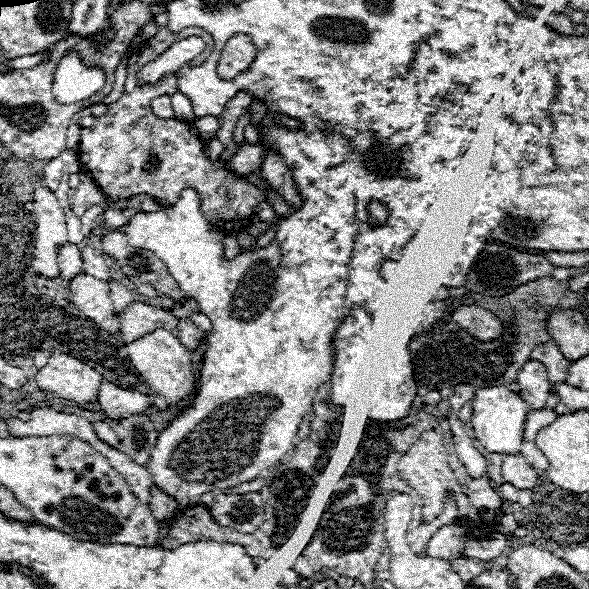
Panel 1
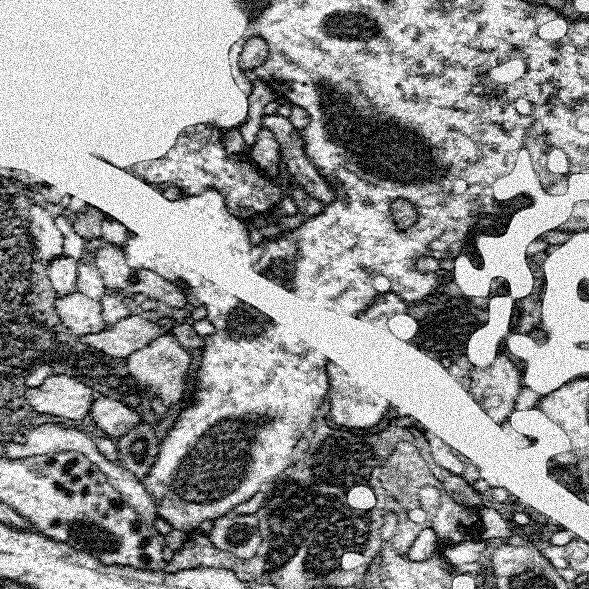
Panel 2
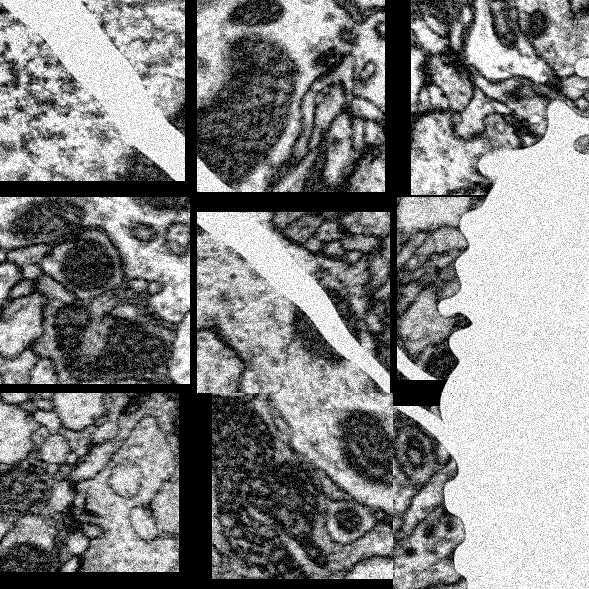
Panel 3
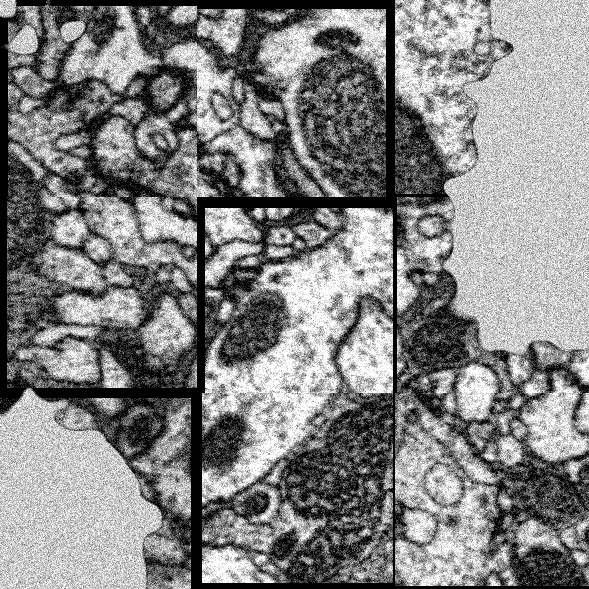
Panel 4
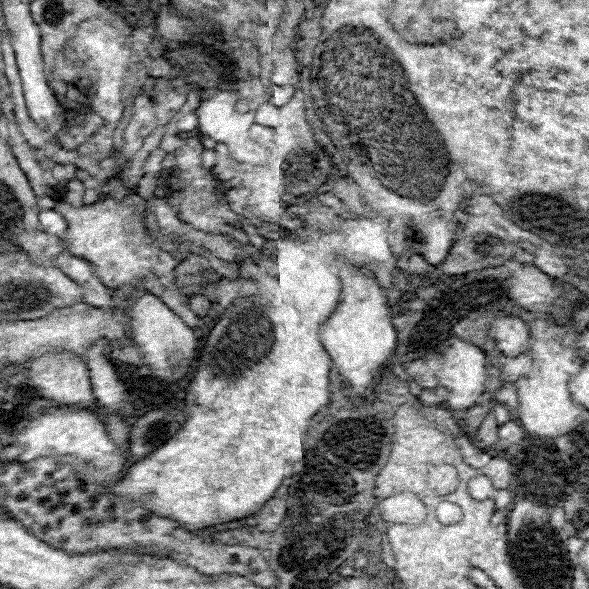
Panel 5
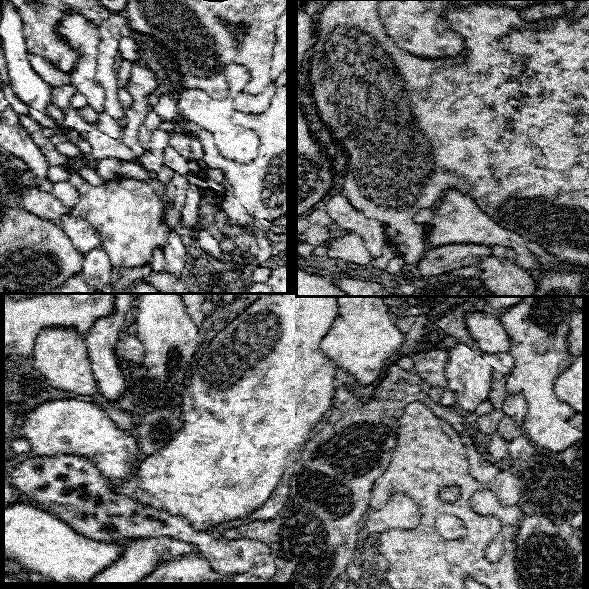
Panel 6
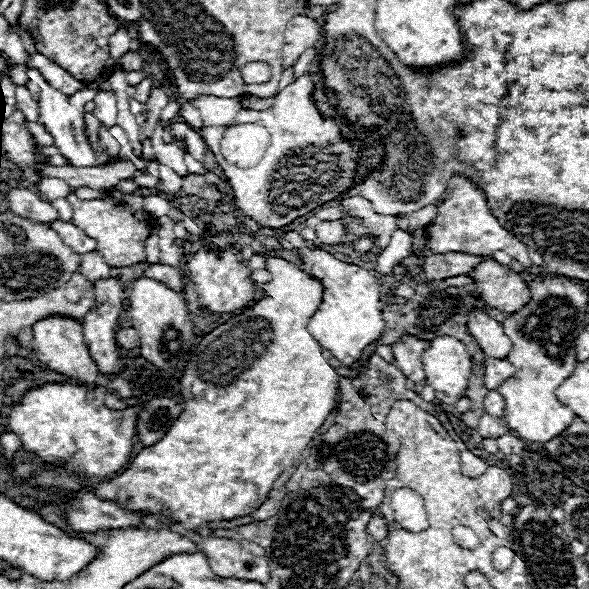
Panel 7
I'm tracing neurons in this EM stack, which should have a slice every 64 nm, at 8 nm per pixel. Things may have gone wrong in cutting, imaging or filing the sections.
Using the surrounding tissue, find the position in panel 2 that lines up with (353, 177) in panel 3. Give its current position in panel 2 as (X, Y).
(257, 180)

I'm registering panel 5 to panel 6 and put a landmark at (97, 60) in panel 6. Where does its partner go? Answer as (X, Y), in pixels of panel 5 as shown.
(120, 79)

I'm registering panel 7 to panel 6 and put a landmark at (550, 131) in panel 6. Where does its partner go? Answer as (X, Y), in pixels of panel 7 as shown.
(550, 125)

